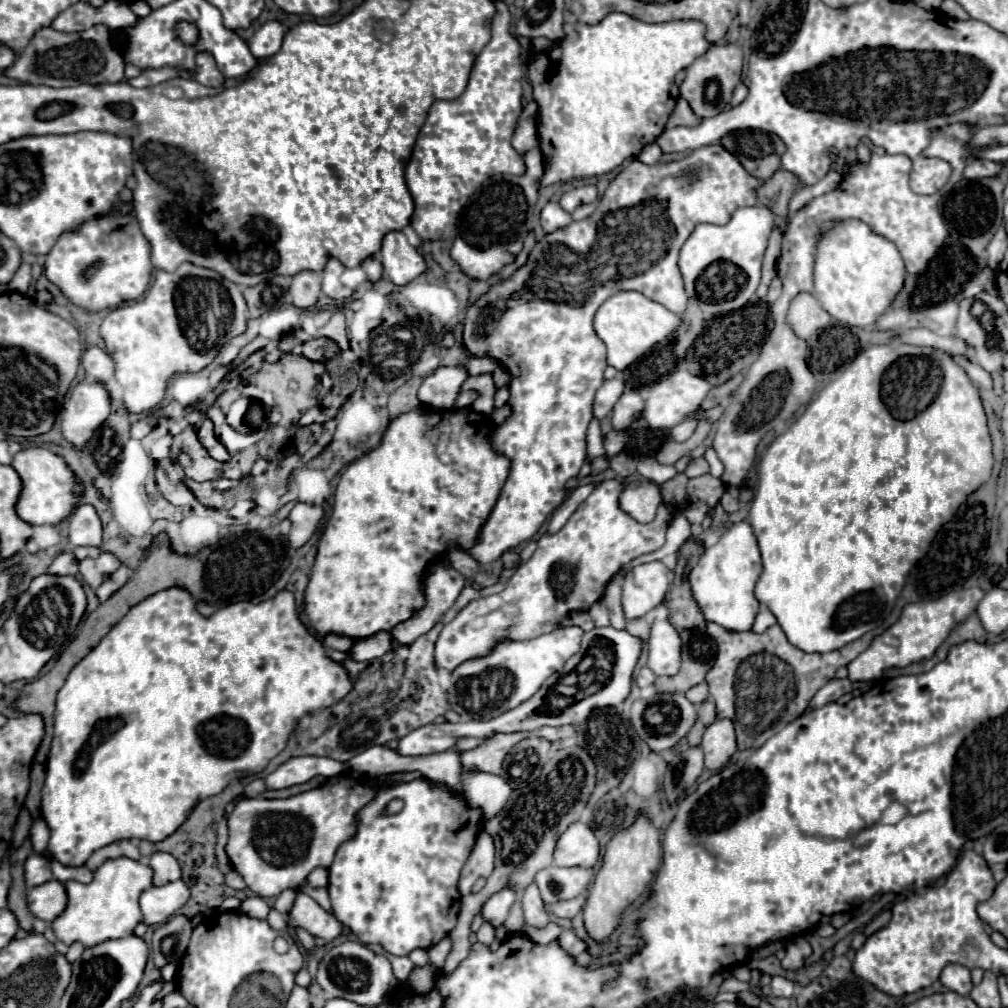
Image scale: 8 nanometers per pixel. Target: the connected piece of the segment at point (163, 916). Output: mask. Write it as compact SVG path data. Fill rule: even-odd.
M183 880L169 882L165 886L151 886L139 898L139 906L143 910L143 922L147 926L163 924L187 900L189 900L189 888L183 884Z

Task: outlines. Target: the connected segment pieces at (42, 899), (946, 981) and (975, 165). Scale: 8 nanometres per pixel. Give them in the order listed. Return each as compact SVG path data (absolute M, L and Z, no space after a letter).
M59 880L45 882L43 886L35 886L27 894L29 910L33 916L53 922L67 906L67 892Z
M947 964L943 968L939 980L941 980L941 984L945 988L949 988L949 990L953 990L957 994L963 994L963 996L967 996L971 992L971 988L973 988L969 970L965 966L959 966L959 964Z
M971 160L967 166L965 166L965 178L969 180L975 180L975 178L989 178L989 176L995 176L999 174L1001 170L1001 164L999 162L991 162L991 160Z

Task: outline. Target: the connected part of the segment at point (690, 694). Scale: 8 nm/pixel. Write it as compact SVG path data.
M701 682L701 684L693 686L691 690L687 690L687 692L685 692L685 696L687 696L693 704L701 704L701 702L707 698L707 684L705 684L705 682Z

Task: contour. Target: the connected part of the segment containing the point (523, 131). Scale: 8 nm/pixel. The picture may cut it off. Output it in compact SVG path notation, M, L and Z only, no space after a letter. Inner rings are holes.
M532 100L523 108L519 116L519 126L517 126L515 136L513 136L513 148L521 154L535 148L535 146L539 146L537 128L533 124L533 116L535 116L537 110L538 105L535 100Z

